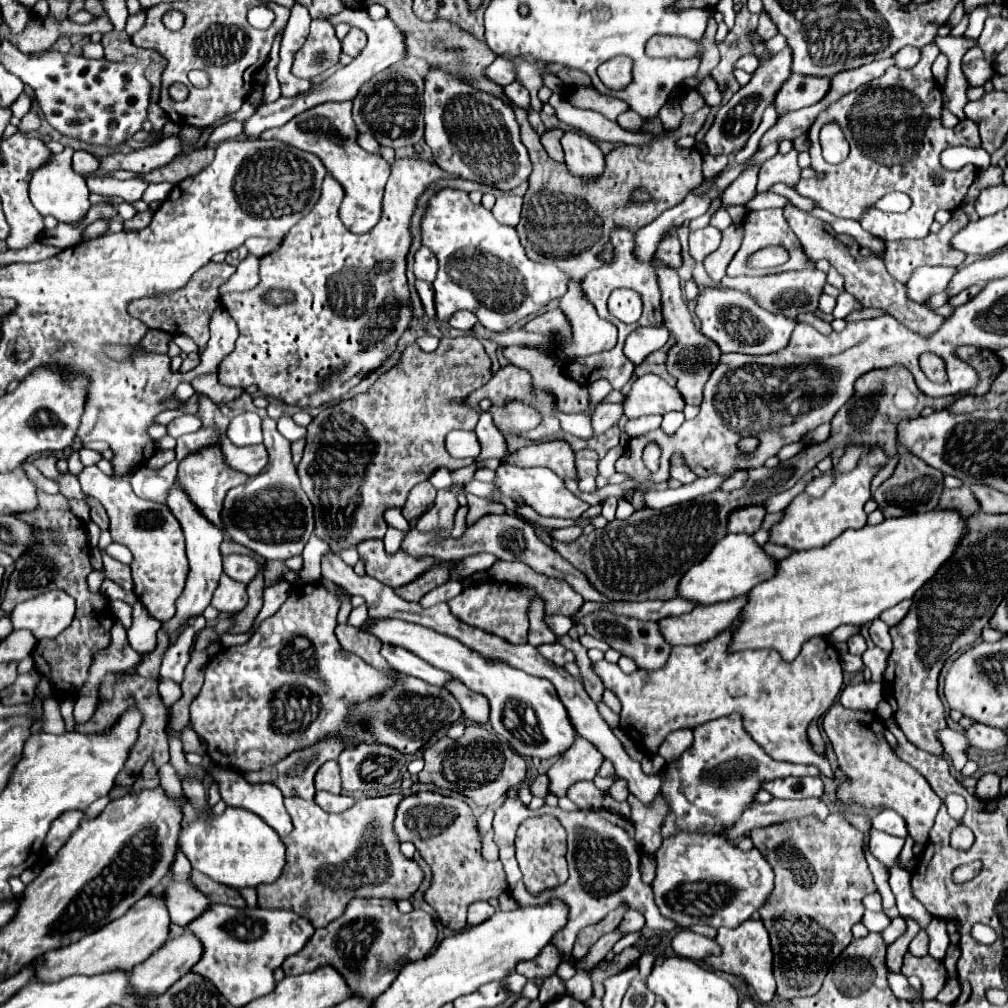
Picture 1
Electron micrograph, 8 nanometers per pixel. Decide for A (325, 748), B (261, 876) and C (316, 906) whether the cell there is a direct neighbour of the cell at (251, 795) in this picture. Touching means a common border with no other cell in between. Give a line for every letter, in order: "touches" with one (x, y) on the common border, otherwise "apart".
A: touches (264, 782)
B: touches (258, 816)
C: touches (287, 812)

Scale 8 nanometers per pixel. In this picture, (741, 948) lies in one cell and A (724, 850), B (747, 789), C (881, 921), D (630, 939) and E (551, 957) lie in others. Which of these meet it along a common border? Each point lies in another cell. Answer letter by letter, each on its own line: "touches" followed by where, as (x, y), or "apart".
A: touches (735, 926)
B: apart
C: apart
D: apart
E: apart

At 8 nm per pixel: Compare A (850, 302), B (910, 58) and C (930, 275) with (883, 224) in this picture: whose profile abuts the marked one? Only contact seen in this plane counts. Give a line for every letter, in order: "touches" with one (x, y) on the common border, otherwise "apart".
A: apart
B: touches (911, 66)
C: apart

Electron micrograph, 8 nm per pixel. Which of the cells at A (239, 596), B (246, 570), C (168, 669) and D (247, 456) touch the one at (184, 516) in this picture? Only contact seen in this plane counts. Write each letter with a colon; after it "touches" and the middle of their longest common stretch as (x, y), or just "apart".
A: touches (216, 587)
B: touches (222, 565)
C: touches (179, 632)
D: apart

